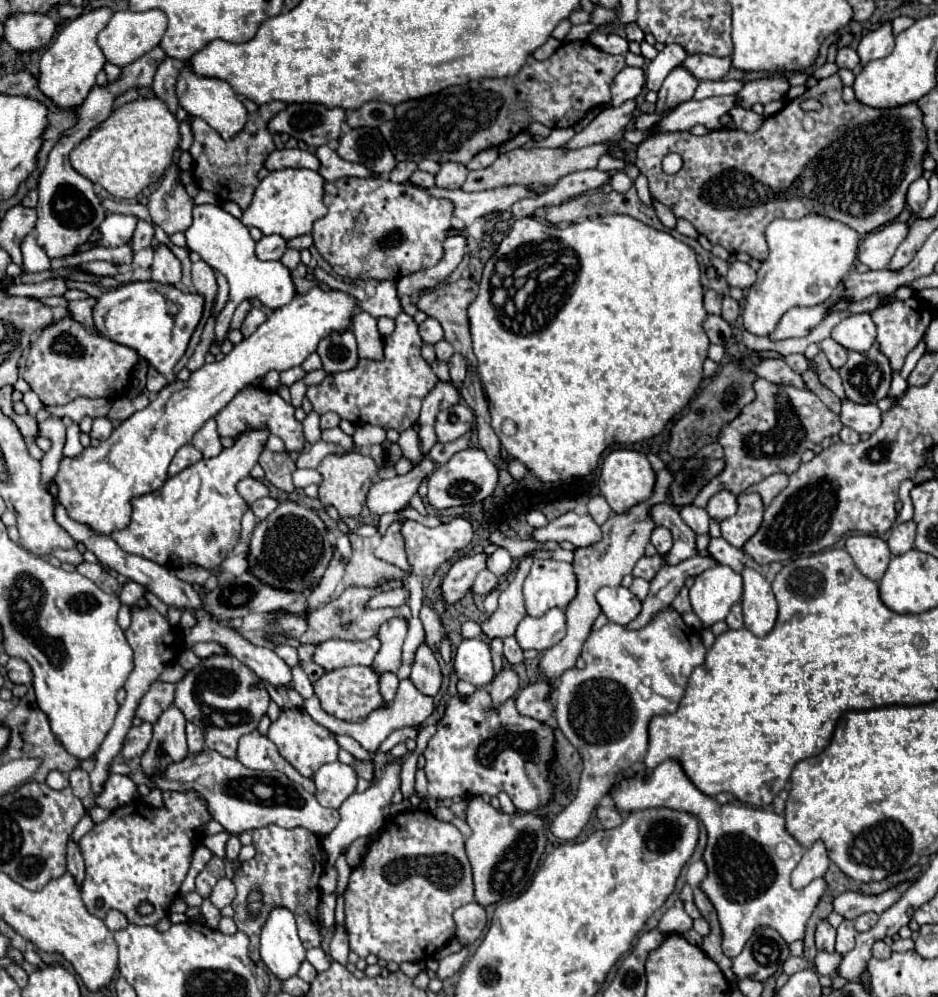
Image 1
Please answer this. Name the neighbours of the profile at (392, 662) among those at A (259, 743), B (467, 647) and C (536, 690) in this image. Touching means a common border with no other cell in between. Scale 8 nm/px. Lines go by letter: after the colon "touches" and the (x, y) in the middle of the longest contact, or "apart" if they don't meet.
A: apart
B: apart
C: apart

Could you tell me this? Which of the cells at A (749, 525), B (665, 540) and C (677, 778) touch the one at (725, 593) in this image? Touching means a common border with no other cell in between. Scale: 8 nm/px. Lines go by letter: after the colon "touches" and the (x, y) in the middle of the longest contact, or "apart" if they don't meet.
A: apart
B: apart
C: apart

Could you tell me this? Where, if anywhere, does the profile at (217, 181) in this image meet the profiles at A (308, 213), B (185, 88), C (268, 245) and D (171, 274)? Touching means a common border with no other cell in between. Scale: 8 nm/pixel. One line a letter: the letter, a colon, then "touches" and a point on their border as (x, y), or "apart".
A: touches (252, 196)
B: touches (219, 132)
C: apart
D: apart

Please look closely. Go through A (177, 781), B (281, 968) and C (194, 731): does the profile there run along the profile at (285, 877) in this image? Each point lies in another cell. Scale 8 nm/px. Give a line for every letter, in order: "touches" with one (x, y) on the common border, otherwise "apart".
A: touches (262, 826)
B: touches (296, 928)
C: apart

